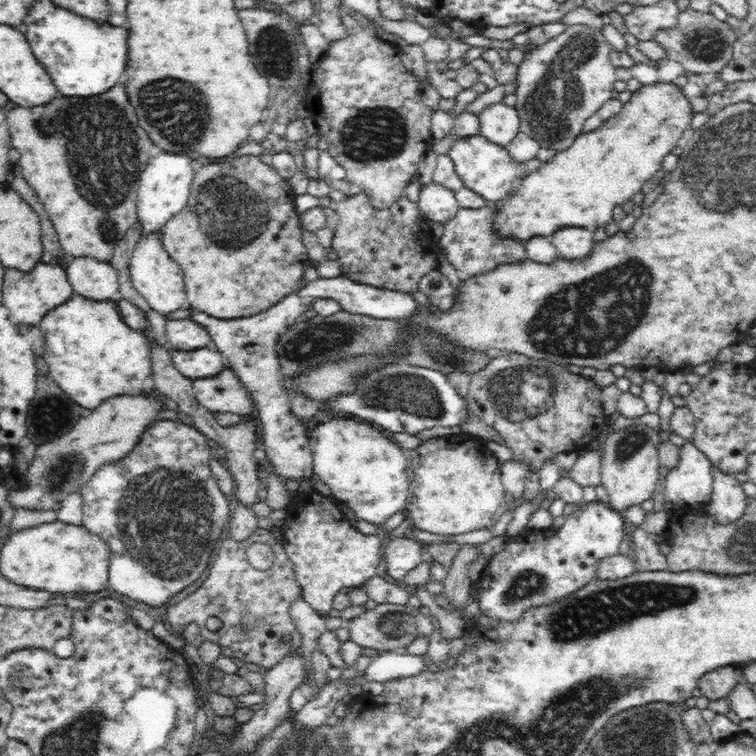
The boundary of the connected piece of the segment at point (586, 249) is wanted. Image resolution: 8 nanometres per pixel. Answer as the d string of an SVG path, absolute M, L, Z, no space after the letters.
M564 229L549 238L557 249L560 259L580 261L592 253L595 246L593 232L590 229Z

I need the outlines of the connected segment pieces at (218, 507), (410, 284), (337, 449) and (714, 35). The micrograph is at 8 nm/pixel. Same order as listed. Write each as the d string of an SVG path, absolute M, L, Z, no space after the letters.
M179 419L160 420L160 422L152 422L148 426L147 433L143 438L140 438L140 443L128 453L126 457L116 460L113 463L102 465L96 473L91 476L91 479L80 487L79 494L82 496L82 526L94 534L97 538L101 538L107 543L109 553L109 569L108 583L109 588L115 590L117 596L128 596L132 600L145 603L149 608L164 608L165 602L172 596L192 584L202 571L208 566L208 560L211 558L211 553L214 552L215 546L218 544L218 538L221 538L222 530L226 530L226 522L230 519L230 502L228 498L220 492L216 478L210 469L210 458L214 455L206 443L206 435L202 434L198 429L195 429L187 420Z
M364 192L357 195L348 194L345 200L338 201L335 212L340 221L334 232L332 248L338 252L338 260L344 272L348 272L342 276L377 288L402 293L417 292L422 276L426 274L408 274L407 259L408 256L414 256L418 270L418 256L424 256L422 250L428 244L424 240L418 240L424 228L424 220L420 220L416 205L405 196L388 208L378 209Z
M332 418L319 423L310 432L313 469L320 480L331 490L331 497L336 503L343 503L354 511L359 520L366 520L374 526L384 524L390 516L398 514L407 507L410 478L408 478L408 455L390 437L389 434L374 430L363 422L354 422L351 418Z
M689 7L680 12L680 26L676 26L676 30L668 30L664 38L656 38L656 42L665 49L668 59L680 62L685 71L702 75L706 72L718 74L723 70L733 56L735 39L734 31L728 23Z

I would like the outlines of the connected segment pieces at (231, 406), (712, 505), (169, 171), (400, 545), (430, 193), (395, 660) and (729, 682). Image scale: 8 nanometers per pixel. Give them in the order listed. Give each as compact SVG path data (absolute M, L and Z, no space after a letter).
M227 366L218 375L193 379L192 392L196 400L212 412L233 412L243 419L254 414L255 401L238 375Z
M711 465L712 500L709 502L708 513L716 522L728 523L740 518L745 511L747 497L736 477L724 470Z
M160 152L158 156L148 160L138 180L138 198L136 198L137 220L142 224L143 234L162 231L162 226L187 205L195 176L193 162L186 154L172 154L172 152Z
M394 538L383 550L387 573L397 581L423 562L422 551L424 548L421 543L411 538Z
M435 182L422 184L417 204L431 223L449 222L456 217L459 208L454 192Z
M384 651L372 658L363 676L355 677L354 681L361 686L362 680L384 682L388 679L415 675L425 669L425 655L410 655L403 651Z
M724 666L699 678L697 687L710 701L725 698L743 678L741 667Z

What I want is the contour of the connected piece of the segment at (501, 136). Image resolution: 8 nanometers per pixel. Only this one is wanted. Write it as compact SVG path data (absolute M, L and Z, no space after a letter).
M505 103L490 104L478 114L480 134L500 146L510 144L520 132L520 117L514 107Z

